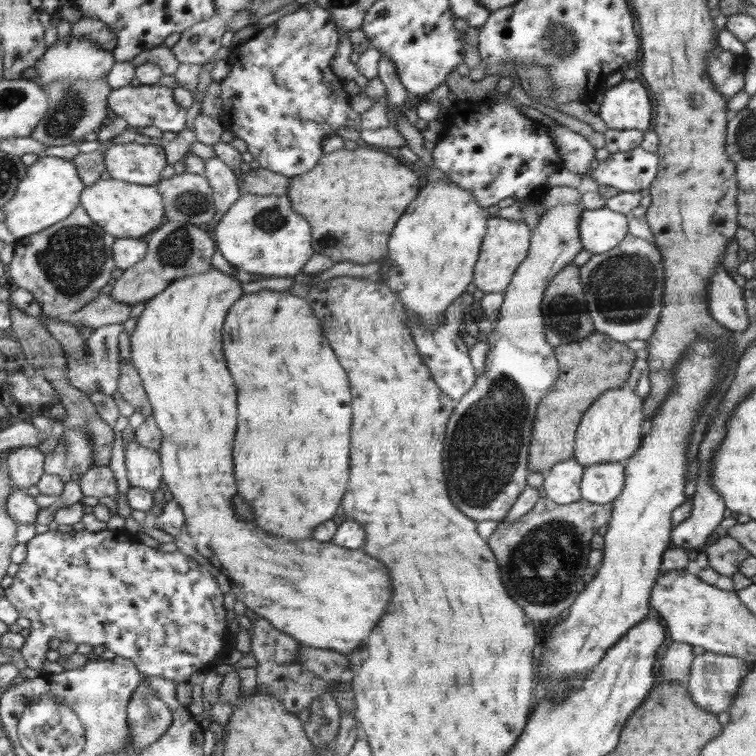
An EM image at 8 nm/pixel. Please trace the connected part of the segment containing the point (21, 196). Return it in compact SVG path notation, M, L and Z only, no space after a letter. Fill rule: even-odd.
M40 156L35 164L27 168L26 175L14 191L14 197L4 205L3 223L15 239L37 234L74 214L79 208L84 187L71 161Z

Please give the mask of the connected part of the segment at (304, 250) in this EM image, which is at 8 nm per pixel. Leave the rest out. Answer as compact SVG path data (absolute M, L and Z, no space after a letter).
M286 194L241 195L219 220L212 237L217 249L233 267L267 277L294 277L315 252L310 226L306 218L292 212L291 199Z

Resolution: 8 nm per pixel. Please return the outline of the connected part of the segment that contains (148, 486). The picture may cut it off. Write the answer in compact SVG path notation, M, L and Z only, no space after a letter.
M135 438L128 441L123 451L129 486L142 487L154 494L158 492L163 480L159 451L140 445Z

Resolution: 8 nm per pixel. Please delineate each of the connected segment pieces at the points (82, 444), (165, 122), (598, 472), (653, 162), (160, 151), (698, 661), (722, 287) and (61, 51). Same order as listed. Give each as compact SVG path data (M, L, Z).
M64 428L54 450L45 455L43 472L58 475L62 482L79 481L93 466L94 446L90 439L82 428Z
M159 83L139 86L130 84L123 88L111 90L107 99L107 106L111 118L123 118L128 123L128 128L155 126L163 132L178 133L186 127L187 110L176 104L172 89Z
M618 462L588 466L583 473L582 498L596 504L612 502L624 487L624 467Z
M642 147L610 154L592 170L592 180L622 192L638 192L649 188L659 172L659 156Z
M115 143L103 156L112 179L134 184L156 185L168 164L164 148L152 144Z
M705 650L704 653L694 657L685 682L696 706L718 715L729 710L732 700L738 695L738 687L744 683L744 677L749 670L747 661L742 657Z
M722 261L716 265L712 280L708 283L708 309L716 322L730 331L741 334L748 328L742 288L728 276Z
M66 36L63 40L56 42L48 48L48 52L43 58L35 64L38 71L36 80L40 85L46 85L54 80L98 80L108 74L108 71L115 64L115 56L113 51L100 48L98 44L94 44L88 38L69 38Z

